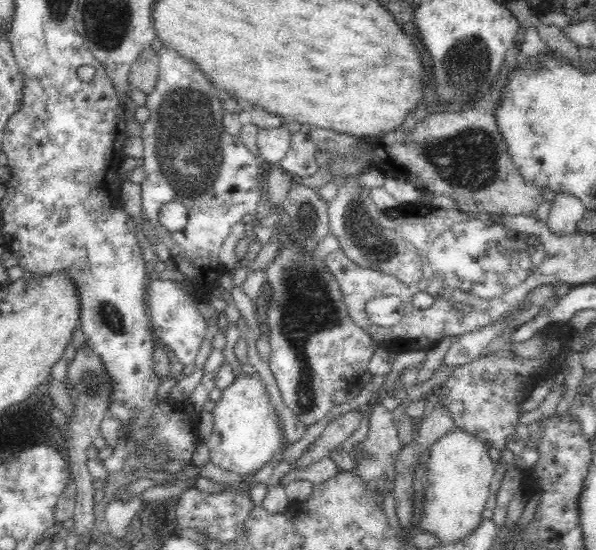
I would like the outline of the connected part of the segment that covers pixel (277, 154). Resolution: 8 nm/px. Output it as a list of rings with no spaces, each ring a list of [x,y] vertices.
[[[284,126],[270,129],[259,129],[256,138],[260,156],[270,164],[278,164],[285,158],[290,147],[291,132]]]

